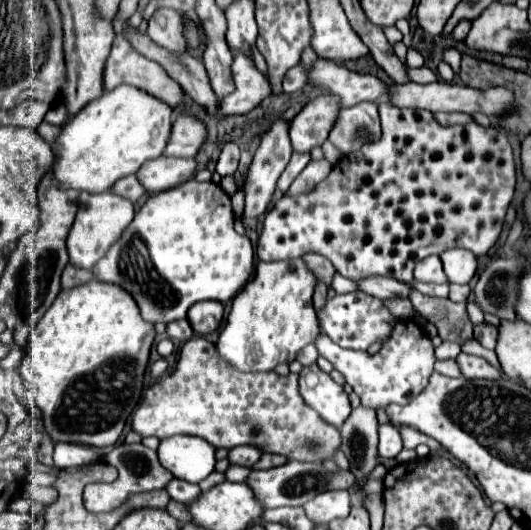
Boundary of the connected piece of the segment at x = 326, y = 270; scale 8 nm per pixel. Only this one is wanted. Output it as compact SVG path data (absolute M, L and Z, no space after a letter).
M309 253L309 255L305 255L303 259L305 259L307 265L315 271L315 275L331 289L331 283L333 283L333 277L335 277L337 271L335 271L333 265L329 263L329 259L325 259L325 257L321 257L321 255L315 255L315 253L313 253L313 255Z

